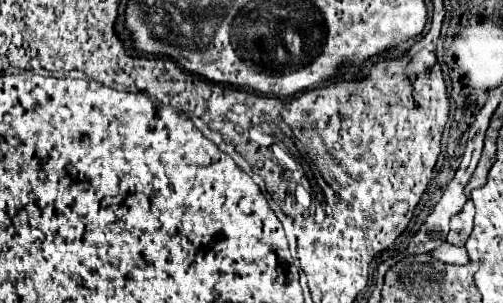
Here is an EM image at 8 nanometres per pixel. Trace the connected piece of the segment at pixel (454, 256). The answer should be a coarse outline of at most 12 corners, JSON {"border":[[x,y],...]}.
{"border":[[443,242],[431,252],[433,258],[447,264],[467,264],[465,248]]}

